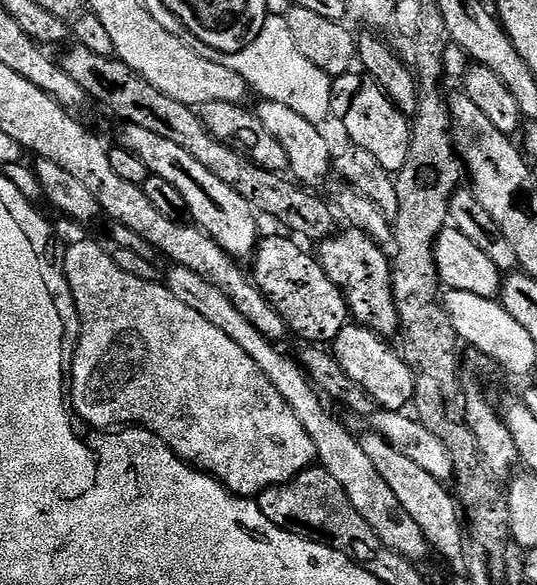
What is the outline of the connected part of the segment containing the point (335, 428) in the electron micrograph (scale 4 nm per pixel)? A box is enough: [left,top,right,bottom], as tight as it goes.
[164,265,432,563]

